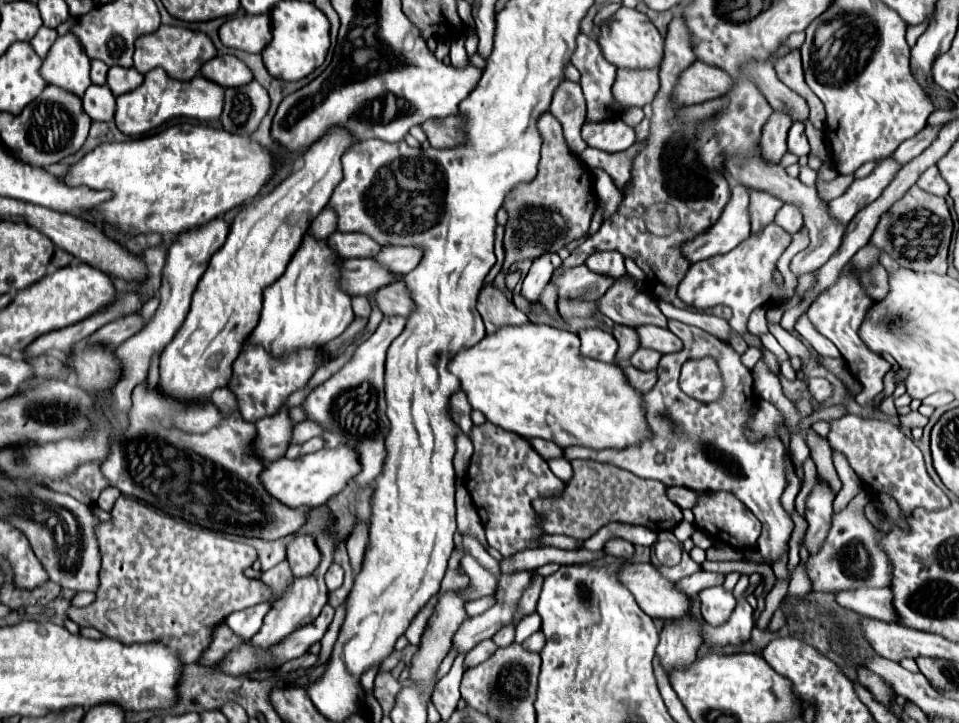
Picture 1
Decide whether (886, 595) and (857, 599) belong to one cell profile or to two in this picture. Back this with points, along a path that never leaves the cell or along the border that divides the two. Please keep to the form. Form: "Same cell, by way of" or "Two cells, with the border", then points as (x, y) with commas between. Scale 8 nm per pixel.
Same cell, by way of (871, 593)

